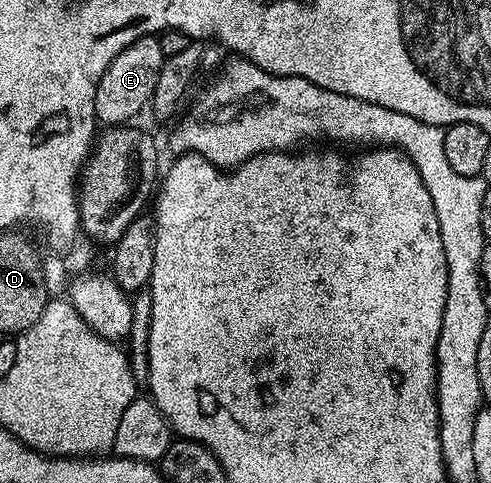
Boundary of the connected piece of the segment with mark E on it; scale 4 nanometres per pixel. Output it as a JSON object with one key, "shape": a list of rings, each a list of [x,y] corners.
{"shape":[[[159,36],[143,37],[126,51],[122,51],[106,67],[102,79],[98,83],[98,91],[94,91],[94,111],[96,120],[101,126],[126,125],[135,122],[140,112],[149,108],[154,95],[154,83],[158,83],[158,71],[162,71],[162,47]]]}

